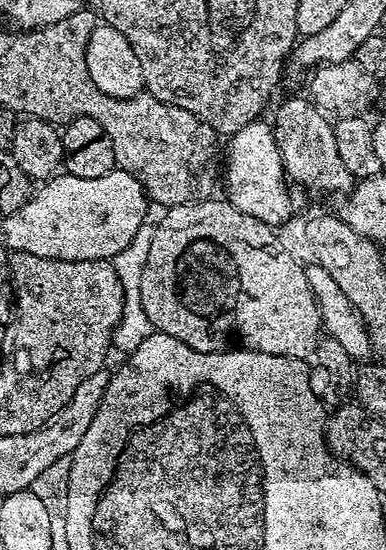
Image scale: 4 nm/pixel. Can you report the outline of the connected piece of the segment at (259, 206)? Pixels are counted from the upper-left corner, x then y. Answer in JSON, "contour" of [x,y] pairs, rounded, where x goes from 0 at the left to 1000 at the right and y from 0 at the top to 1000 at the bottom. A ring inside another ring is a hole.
{"contour":[[[674,216],[598,245],[593,293],[583,296],[585,364],[619,384],[674,398],[689,409],[725,413],[759,387],[759,362],[749,351],[741,307],[715,260],[710,233],[699,222]]]}

